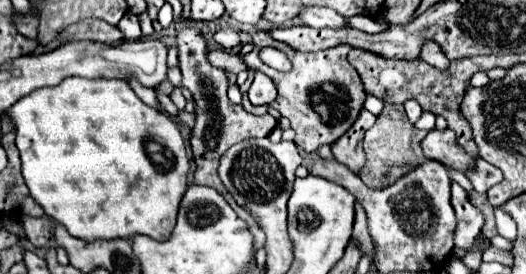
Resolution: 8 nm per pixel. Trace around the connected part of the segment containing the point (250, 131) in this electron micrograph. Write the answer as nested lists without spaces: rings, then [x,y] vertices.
[[[183,28],[177,34],[177,48],[179,48],[179,68],[183,74],[183,88],[187,88],[193,98],[195,98],[195,114],[197,114],[197,122],[195,128],[191,130],[191,152],[195,158],[195,184],[203,184],[203,186],[211,186],[215,188],[219,194],[225,196],[225,200],[229,202],[229,206],[235,212],[241,212],[241,206],[237,206],[237,202],[233,200],[233,196],[227,192],[227,188],[221,184],[219,176],[217,176],[217,166],[219,166],[219,158],[221,154],[231,148],[233,144],[251,138],[251,136],[267,136],[275,126],[277,120],[269,114],[265,116],[255,116],[251,112],[247,112],[243,106],[231,104],[231,100],[227,98],[227,74],[215,66],[211,66],[207,62],[207,42],[203,40],[201,32],[195,28]]]

